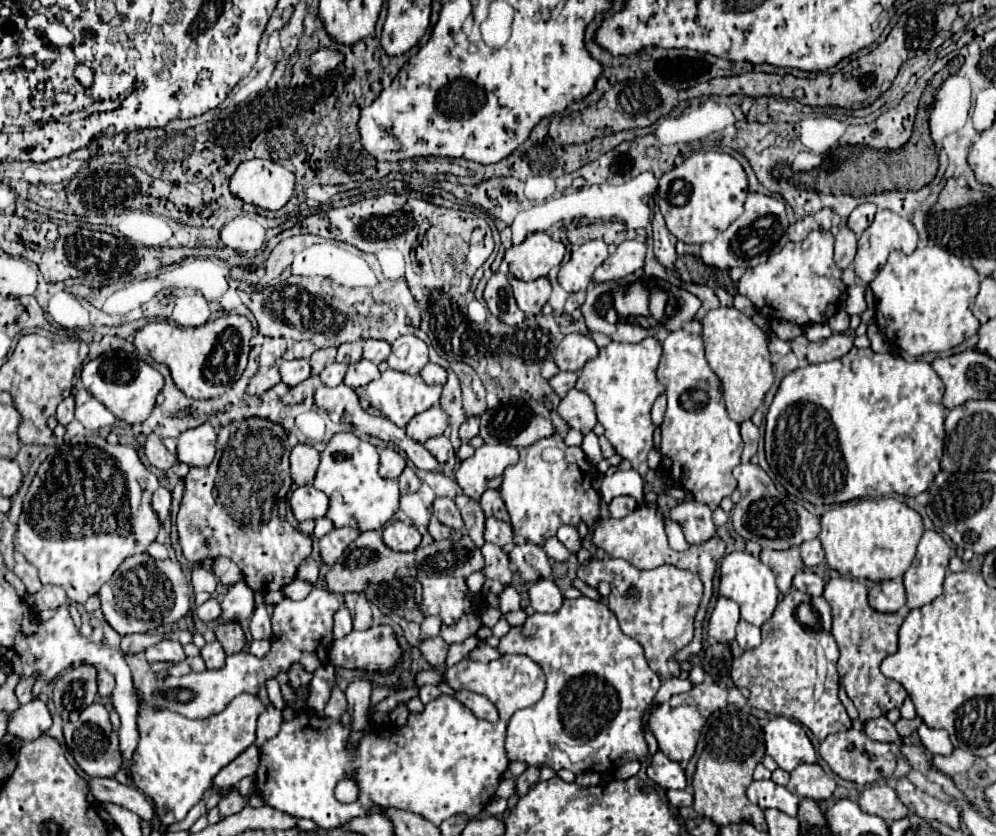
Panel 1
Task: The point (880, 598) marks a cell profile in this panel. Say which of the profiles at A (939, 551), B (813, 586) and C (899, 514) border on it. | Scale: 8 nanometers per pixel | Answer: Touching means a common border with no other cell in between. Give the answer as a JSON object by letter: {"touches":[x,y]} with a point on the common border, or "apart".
{"A":{"touches":[904,591]},"B":"apart","C":{"touches":[885,579]}}

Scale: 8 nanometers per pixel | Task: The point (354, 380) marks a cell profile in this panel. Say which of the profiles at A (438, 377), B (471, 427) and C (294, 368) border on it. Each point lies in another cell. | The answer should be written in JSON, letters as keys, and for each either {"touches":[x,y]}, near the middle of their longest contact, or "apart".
{"A":"apart","B":"apart","C":"apart"}

